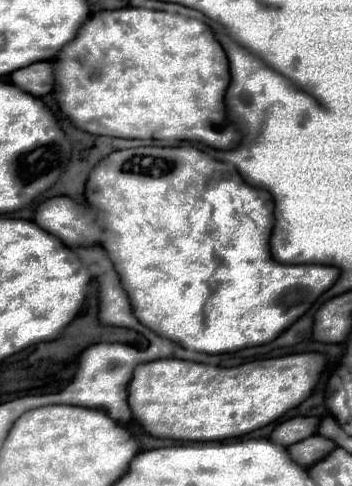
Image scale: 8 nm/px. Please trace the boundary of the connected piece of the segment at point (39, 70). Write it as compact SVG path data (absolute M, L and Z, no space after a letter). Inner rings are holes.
M51 62L31 64L11 74L11 84L23 88L23 92L31 92L31 96L45 96L53 90L53 68Z

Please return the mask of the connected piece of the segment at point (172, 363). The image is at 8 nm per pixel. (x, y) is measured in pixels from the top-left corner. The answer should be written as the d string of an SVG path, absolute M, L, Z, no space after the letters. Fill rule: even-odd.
M315 352L249 360L233 368L177 358L153 360L135 368L127 402L133 420L149 436L185 442L229 440L263 428L299 406L313 392L323 368L325 356Z

